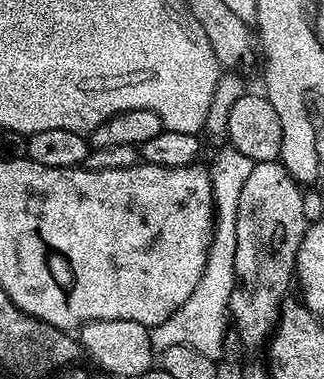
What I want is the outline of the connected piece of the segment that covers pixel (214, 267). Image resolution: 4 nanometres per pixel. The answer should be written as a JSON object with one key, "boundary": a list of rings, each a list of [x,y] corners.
{"boundary":[[[218,194],[218,201],[214,203],[214,235],[200,284],[196,284],[196,292],[192,292],[192,296],[188,296],[188,300],[168,316],[168,320],[150,330],[150,342],[155,351],[160,352],[169,346],[187,346],[196,348],[196,352],[204,352],[204,356],[209,358],[221,359],[222,349],[226,346],[230,297],[234,287],[236,208],[239,204],[240,194]]]}

